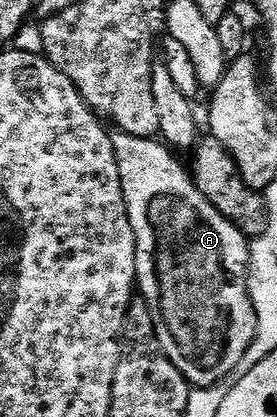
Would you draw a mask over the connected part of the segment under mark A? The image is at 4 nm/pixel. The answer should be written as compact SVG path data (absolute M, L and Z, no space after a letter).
M114 131L112 138L119 178L123 182L123 198L127 202L131 230L135 230L136 287L140 299L151 310L155 334L167 358L171 358L190 385L210 388L228 378L235 366L239 366L257 333L255 306L249 297L250 241L199 194L190 169L186 165L184 168L160 139L135 138L119 131Z

